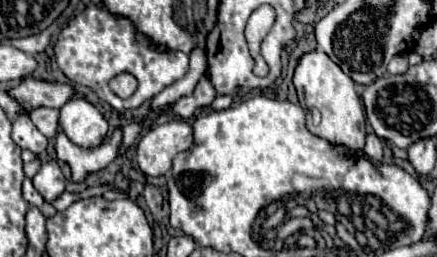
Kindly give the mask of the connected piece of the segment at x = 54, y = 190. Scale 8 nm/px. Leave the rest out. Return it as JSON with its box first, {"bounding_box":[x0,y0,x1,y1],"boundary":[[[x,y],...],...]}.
{"bounding_box":[34,161,66,203],"boundary":[[[50,161],[50,163],[44,163],[40,167],[40,171],[34,175],[34,187],[36,191],[44,197],[44,201],[48,203],[54,203],[66,189],[66,177],[62,175],[60,167],[56,161]]]}

